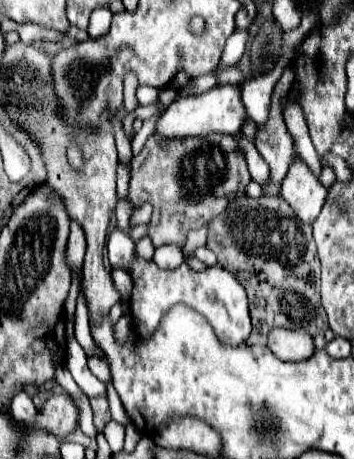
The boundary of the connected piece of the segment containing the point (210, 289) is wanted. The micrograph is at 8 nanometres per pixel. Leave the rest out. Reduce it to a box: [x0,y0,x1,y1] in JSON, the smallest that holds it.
[106,227,252,345]

